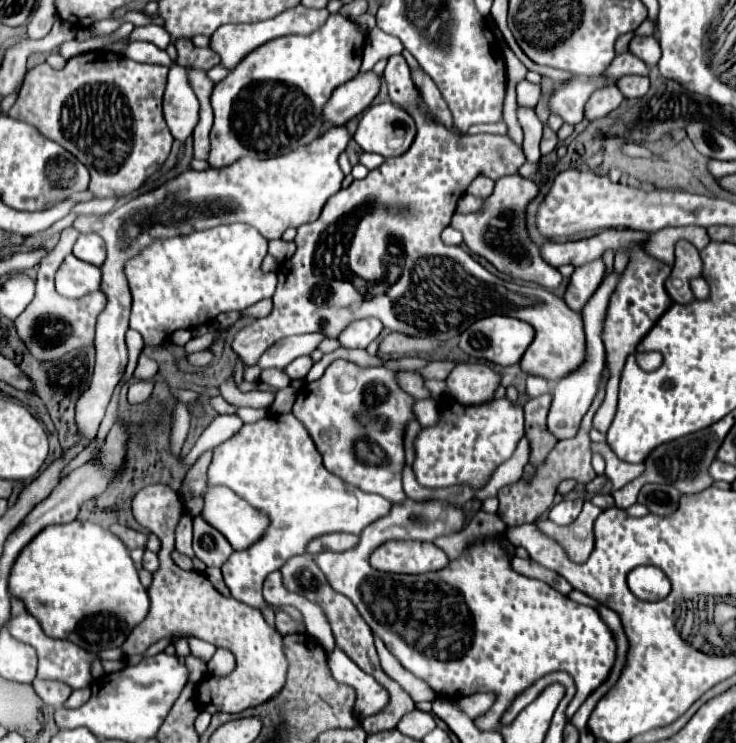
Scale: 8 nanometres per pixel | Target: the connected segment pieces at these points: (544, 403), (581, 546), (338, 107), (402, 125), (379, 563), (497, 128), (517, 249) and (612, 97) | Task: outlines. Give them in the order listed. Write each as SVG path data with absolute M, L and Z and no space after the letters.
M545 393L537 399L529 399L523 405L525 411L525 437L531 445L531 467L539 467L547 455L557 445L557 437L547 429L547 413L551 407L551 393Z
M577 517L571 525L559 527L553 525L553 521L535 521L541 531L545 531L549 537L561 543L568 555L578 555L578 562L585 562L589 553L595 547L595 535L593 535L593 523L595 519Z
M373 71L359 73L357 77L333 91L323 109L323 121L331 125L345 125L349 119L365 111L377 93L379 75L375 75Z
M379 103L363 113L353 139L363 151L397 157L411 147L415 133L415 121L405 109L395 103Z
M389 541L371 553L373 569L387 573L429 573L449 565L449 557L433 543Z
M505 121L471 125L471 127L469 127L469 133L497 133L497 135L505 135L505 133L507 133L507 125L505 125Z
M505 175L495 181L493 193L483 199L483 207L479 211L467 215L455 213L451 227L463 233L463 241L471 253L485 257L501 273L513 279L537 283L545 289L557 289L561 285L561 273L543 261L543 257L539 255L539 247L531 243L525 229L525 207L537 195L537 191L539 187L531 179L525 179L521 175Z
M609 85L609 89L601 89L593 93L593 97L589 99L589 105L585 105L585 117L587 119L605 117L611 111L615 111L623 99L625 97L621 95L621 91L615 85Z

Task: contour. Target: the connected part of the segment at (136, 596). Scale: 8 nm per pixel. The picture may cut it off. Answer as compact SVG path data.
M71 521L65 525L45 527L19 553L11 569L9 593L23 599L27 611L39 619L49 637L73 641L91 653L101 653L105 647L121 647L129 633L149 613L149 595L139 581L129 549L109 529L89 521Z

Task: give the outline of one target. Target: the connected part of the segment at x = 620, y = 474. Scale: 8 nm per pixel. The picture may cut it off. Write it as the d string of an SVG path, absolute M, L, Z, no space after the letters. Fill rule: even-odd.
M593 443L593 453L601 453L601 455L605 457L605 463L607 463L605 475L607 475L612 482L612 492L621 489L623 485L627 485L627 483L633 481L635 477L639 477L641 471L645 469L643 465L633 465L633 463L621 461L621 459L609 449L609 445L603 445L603 443Z

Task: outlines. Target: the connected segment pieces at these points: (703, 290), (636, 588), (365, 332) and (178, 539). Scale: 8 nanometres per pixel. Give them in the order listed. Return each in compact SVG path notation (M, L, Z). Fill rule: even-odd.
M693 277L691 279L691 291L693 291L693 295L697 299L705 299L709 295L709 285L707 285L707 281L703 277L697 277L697 279Z
M651 565L635 567L627 575L627 583L629 583L629 589L635 593L635 597L643 601L665 599L671 591L671 583L667 575L659 567L651 567Z
M369 317L369 319L361 319L361 321L353 321L353 325L349 325L341 337L339 343L341 347L347 349L367 349L367 345L371 341L375 341L383 331L381 321Z
M183 510L181 519L175 531L175 549L190 558L194 557L192 548L192 521L192 516Z

